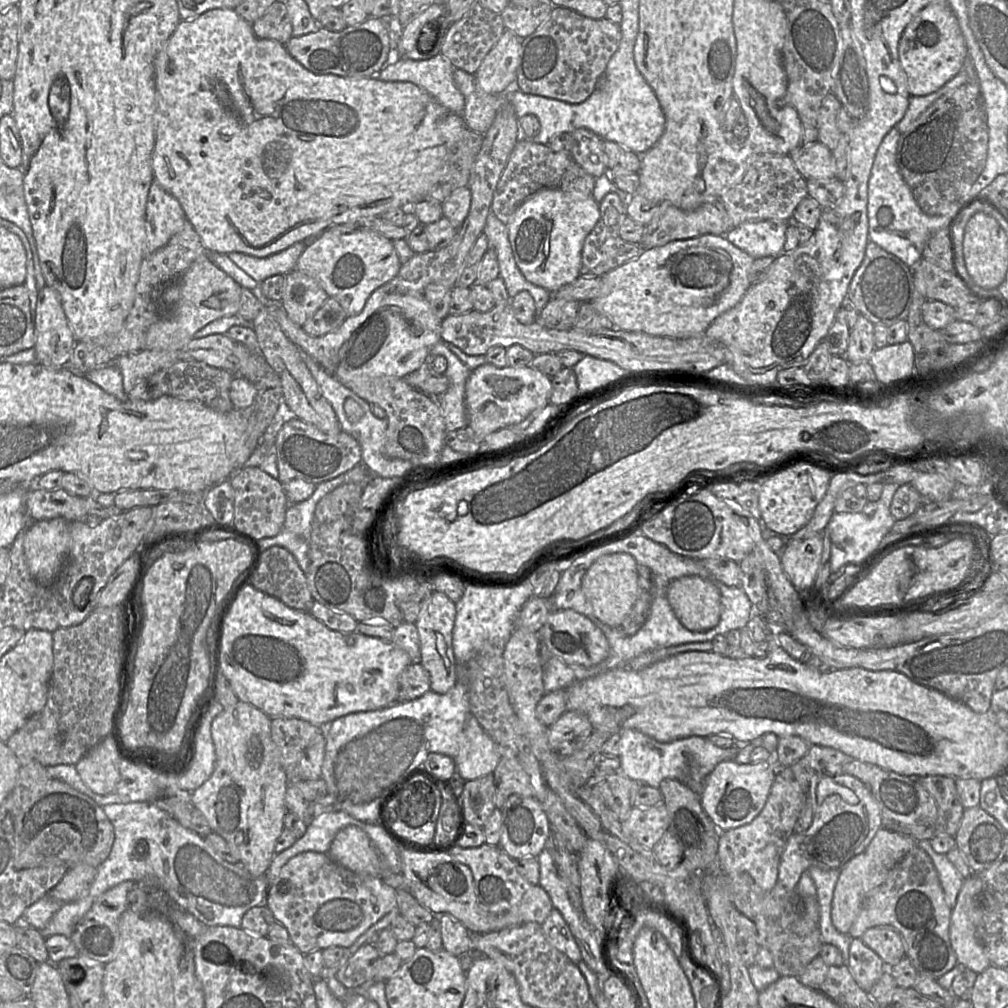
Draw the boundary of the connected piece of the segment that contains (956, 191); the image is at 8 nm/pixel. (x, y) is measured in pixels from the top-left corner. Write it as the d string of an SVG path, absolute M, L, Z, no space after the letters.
M965 83L936 99L900 134L896 164L915 201L927 215L937 215L965 195L987 158L988 127L976 83Z

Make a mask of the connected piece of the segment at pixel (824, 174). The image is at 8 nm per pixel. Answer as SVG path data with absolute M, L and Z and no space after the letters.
M818 141L808 145L800 145L790 153L790 156L795 167L806 181L836 177L832 151Z

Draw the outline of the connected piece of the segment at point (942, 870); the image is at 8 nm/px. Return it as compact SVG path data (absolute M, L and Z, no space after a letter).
M929 841L918 842L918 845L931 857L944 891L945 902L950 908L953 908L966 878L957 871L946 857L946 854L934 852Z

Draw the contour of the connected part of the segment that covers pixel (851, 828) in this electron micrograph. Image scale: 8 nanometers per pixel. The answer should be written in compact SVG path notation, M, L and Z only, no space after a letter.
M841 774L834 779L838 784L852 790L859 801L857 804L850 804L838 794L827 796L818 803L810 827L802 833L793 833L790 836L781 856L776 883L787 891L795 891L801 875L812 867L823 870L840 869L862 853L882 828L880 809L869 788L851 775Z

